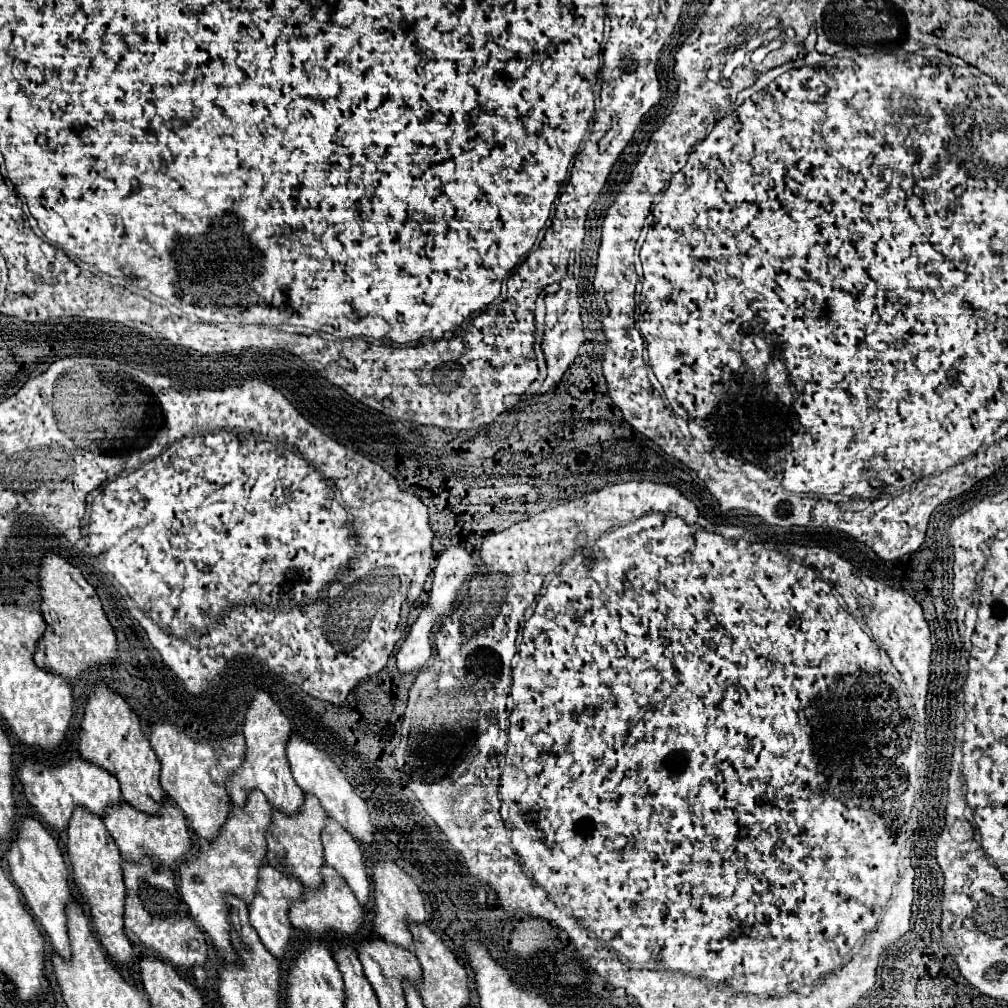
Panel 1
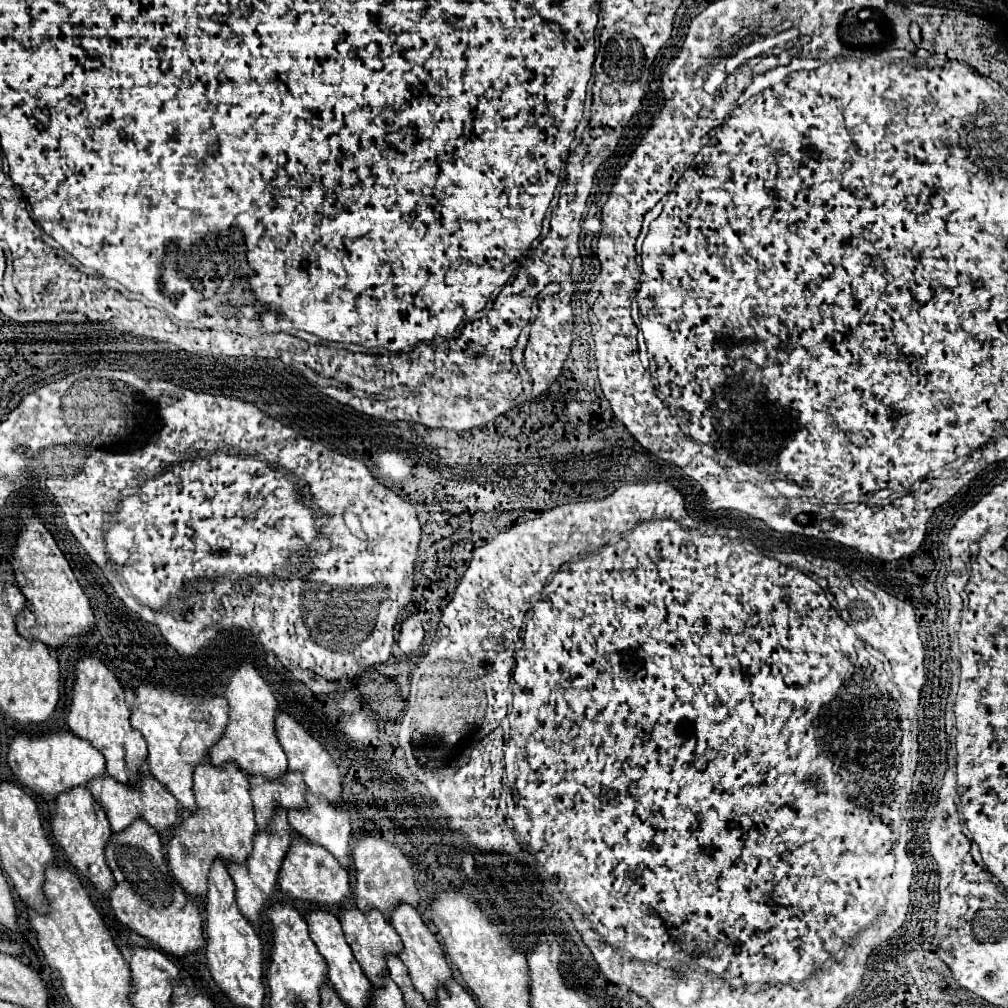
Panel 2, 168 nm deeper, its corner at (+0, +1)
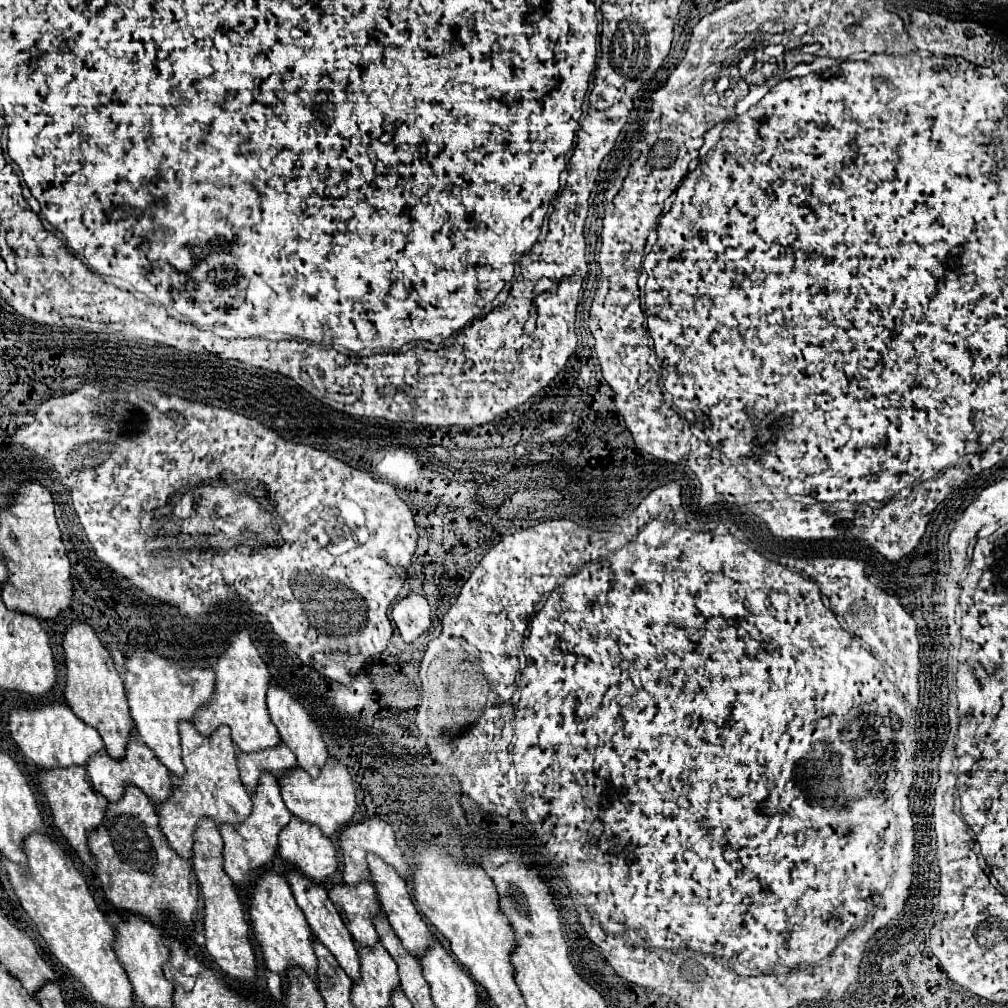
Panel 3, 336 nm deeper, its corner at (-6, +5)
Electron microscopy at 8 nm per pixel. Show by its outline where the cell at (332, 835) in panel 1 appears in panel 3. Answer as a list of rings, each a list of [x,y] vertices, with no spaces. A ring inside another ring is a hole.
[[[330,760],[322,768],[322,774],[316,780],[312,780],[310,774],[306,774],[300,766],[296,766],[296,770],[290,776],[280,778],[278,782],[280,782],[280,792],[288,810],[296,818],[318,826],[322,834],[334,836],[352,822],[352,816],[356,812],[356,792],[354,792],[352,778],[342,762]]]

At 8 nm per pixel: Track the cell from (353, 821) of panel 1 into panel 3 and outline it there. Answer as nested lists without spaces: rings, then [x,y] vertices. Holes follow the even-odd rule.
[[[270,686],[270,690],[268,690],[268,714],[270,714],[270,720],[274,722],[274,726],[278,728],[282,742],[298,758],[298,766],[304,768],[312,778],[316,778],[322,772],[322,766],[326,766],[326,762],[328,762],[328,750],[326,750],[326,742],[324,742],[318,726],[312,722],[308,712],[284,688]]]

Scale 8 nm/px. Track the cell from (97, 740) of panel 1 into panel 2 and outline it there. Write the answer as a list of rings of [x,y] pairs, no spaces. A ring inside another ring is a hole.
[[[82,656],[74,662],[74,696],[68,712],[68,728],[88,740],[106,758],[106,770],[120,782],[138,782],[140,766],[146,760],[146,742],[140,732],[130,726],[130,708],[124,702],[124,688],[108,666],[94,658]]]

